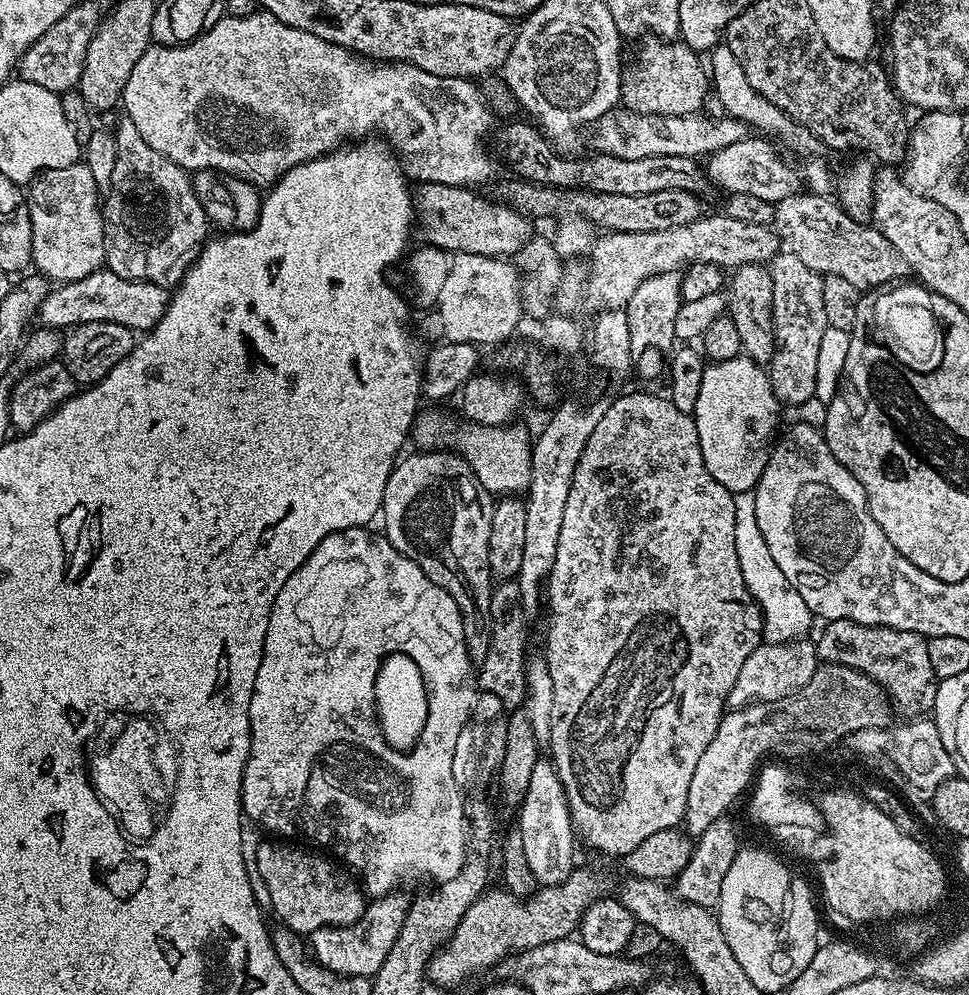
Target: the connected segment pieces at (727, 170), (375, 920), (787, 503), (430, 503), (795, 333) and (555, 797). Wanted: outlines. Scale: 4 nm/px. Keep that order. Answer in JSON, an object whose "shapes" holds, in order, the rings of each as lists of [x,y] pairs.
{"shapes":[[[[752,134],[742,141],[734,142],[732,146],[726,146],[709,155],[706,162],[707,179],[718,187],[725,188],[725,193],[731,194],[755,194],[758,198],[766,198],[773,202],[779,202],[797,195],[802,188],[802,176],[799,171],[792,169],[782,157],[776,153],[776,148],[768,138],[761,138]]],[[[389,894],[373,899],[365,907],[362,918],[358,918],[353,924],[347,924],[341,928],[319,928],[310,933],[310,952],[315,963],[321,968],[328,968],[331,972],[337,972],[339,976],[366,976],[372,978],[382,966],[390,948],[398,938],[399,931],[406,927],[406,921],[410,916],[410,904],[403,900],[400,894]]],[[[793,423],[789,428],[784,437],[781,435],[773,443],[762,478],[758,478],[754,489],[758,530],[762,530],[762,538],[766,538],[774,562],[778,562],[782,574],[786,574],[786,582],[802,594],[802,602],[806,602],[813,617],[820,619],[821,616],[821,621],[853,620],[913,632],[916,616],[908,616],[908,612],[884,612],[884,604],[888,604],[888,588],[884,588],[884,584],[900,576],[906,558],[902,558],[886,534],[880,536],[882,526],[874,522],[868,503],[862,498],[858,478],[834,458],[821,429],[804,423]]],[[[416,450],[413,456],[405,455],[393,468],[386,482],[384,503],[382,505],[382,520],[384,516],[383,535],[410,562],[417,564],[458,606],[462,614],[462,630],[466,638],[468,656],[473,665],[486,658],[486,650],[490,650],[490,598],[494,587],[494,577],[490,568],[490,526],[494,496],[482,491],[474,470],[455,451]]],[[[781,250],[770,262],[772,273],[772,337],[776,343],[772,351],[772,359],[766,365],[768,381],[781,405],[807,405],[808,400],[815,397],[815,382],[817,379],[818,350],[821,349],[822,334],[829,328],[826,322],[826,309],[822,302],[822,282],[820,273],[810,270],[804,265],[798,254]]],[[[541,758],[534,762],[534,771],[530,774],[530,786],[526,786],[526,798],[518,805],[519,812],[520,823],[518,823],[518,829],[522,834],[523,849],[526,850],[527,865],[532,869],[533,876],[538,884],[547,886],[566,882],[566,878],[571,875],[578,864],[578,861],[576,861],[578,836],[574,831],[572,815],[568,809],[568,799],[564,793],[560,775],[551,759]]]]}

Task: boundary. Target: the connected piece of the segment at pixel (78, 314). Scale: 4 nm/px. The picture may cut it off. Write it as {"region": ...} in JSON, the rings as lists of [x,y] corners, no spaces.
{"region":[[[99,270],[53,287],[40,306],[38,320],[43,327],[57,330],[71,330],[86,322],[114,322],[131,328],[133,333],[143,334],[150,332],[162,314],[166,314],[169,299],[167,288],[145,280],[118,278],[118,274]]]}

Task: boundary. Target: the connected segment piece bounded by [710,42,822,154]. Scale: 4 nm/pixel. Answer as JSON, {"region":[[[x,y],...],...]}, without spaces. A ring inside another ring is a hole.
{"region":[[[721,42],[711,49],[711,56],[710,88],[718,98],[718,102],[722,102],[724,111],[729,117],[743,121],[759,133],[769,134],[773,137],[782,136],[798,149],[812,152],[808,154],[816,154],[819,153],[816,151],[821,151],[820,140],[813,132],[806,130],[806,126],[802,126],[797,120],[791,120],[786,113],[778,110],[778,106],[774,106],[774,102],[766,102],[766,98],[762,98],[762,94],[758,94],[758,90],[754,90],[754,86],[750,86],[750,82],[746,82],[746,74],[743,73],[742,66],[738,66],[738,58],[734,58],[734,54],[730,54],[730,46],[727,42]]]}

